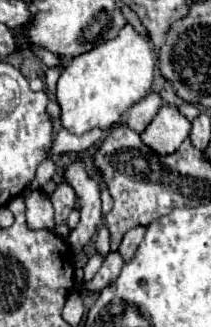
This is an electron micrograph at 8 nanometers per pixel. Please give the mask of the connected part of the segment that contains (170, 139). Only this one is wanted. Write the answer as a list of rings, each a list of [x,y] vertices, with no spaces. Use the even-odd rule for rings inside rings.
[[[163,105],[149,127],[141,133],[145,145],[159,155],[169,155],[179,149],[185,137],[189,137],[191,123],[181,115],[175,105]]]

